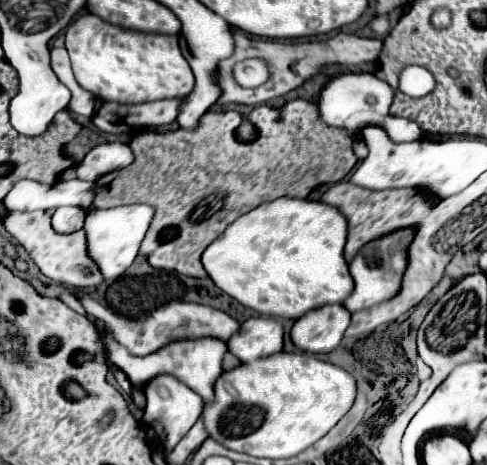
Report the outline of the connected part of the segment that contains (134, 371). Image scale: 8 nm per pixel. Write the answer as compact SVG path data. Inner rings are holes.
M107 330L103 332L105 336L105 344L107 344L107 350L109 350L109 358L115 366L119 366L133 384L147 384L147 380L151 380L155 374L159 372L169 372L173 374L175 378L179 378L183 384L187 384L191 390L195 390L203 402L213 402L215 400L215 380L223 374L223 356L227 352L227 346L223 342L215 342L215 340L209 340L209 338L203 338L203 342L173 342L171 346L159 350L159 354L149 354L145 358L139 358L139 356L131 356L127 354L125 346L117 340L113 340Z

